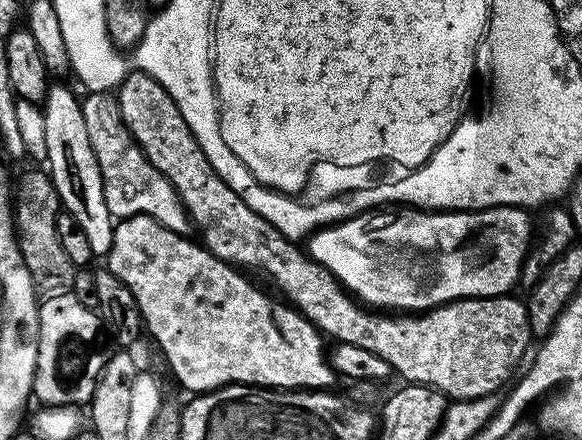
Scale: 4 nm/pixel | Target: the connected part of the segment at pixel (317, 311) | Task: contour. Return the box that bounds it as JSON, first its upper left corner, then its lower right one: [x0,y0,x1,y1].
[115,71,535,402]

